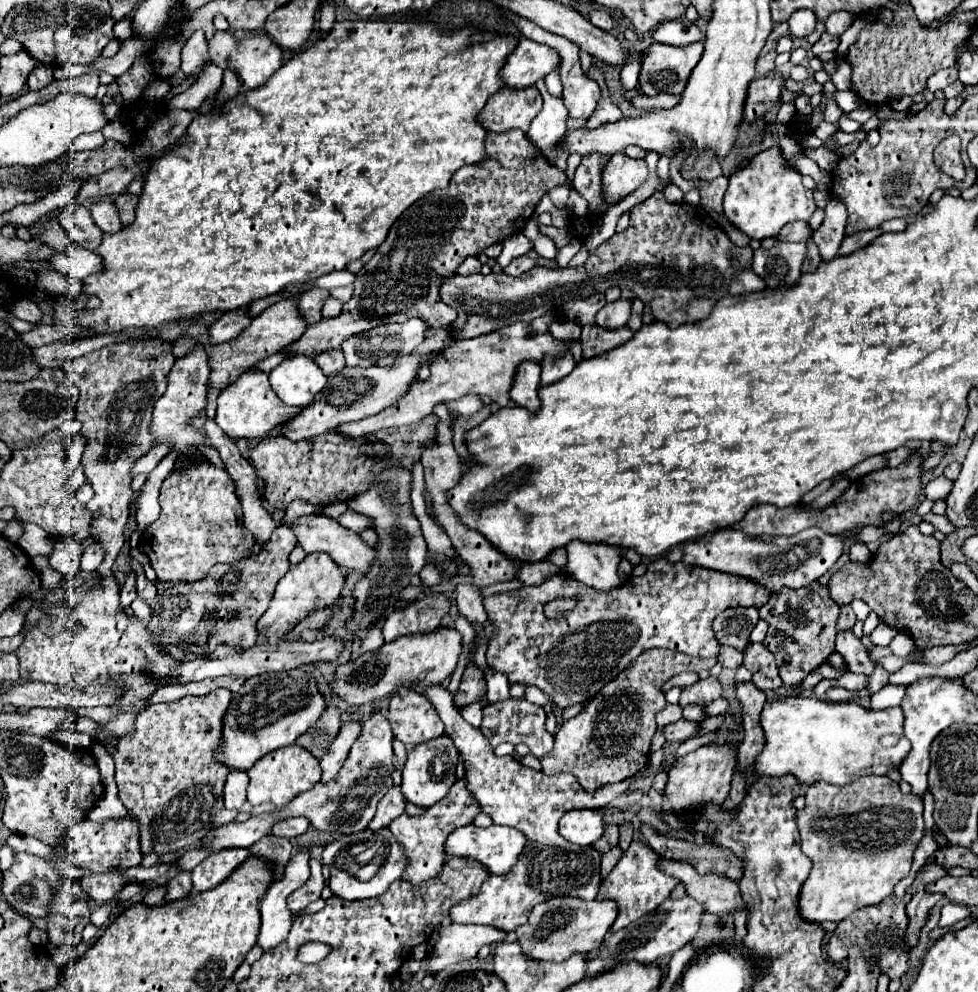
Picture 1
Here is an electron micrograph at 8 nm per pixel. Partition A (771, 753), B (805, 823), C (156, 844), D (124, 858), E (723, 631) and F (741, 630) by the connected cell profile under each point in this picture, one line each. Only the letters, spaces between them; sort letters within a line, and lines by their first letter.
A
B
C
D
E F

